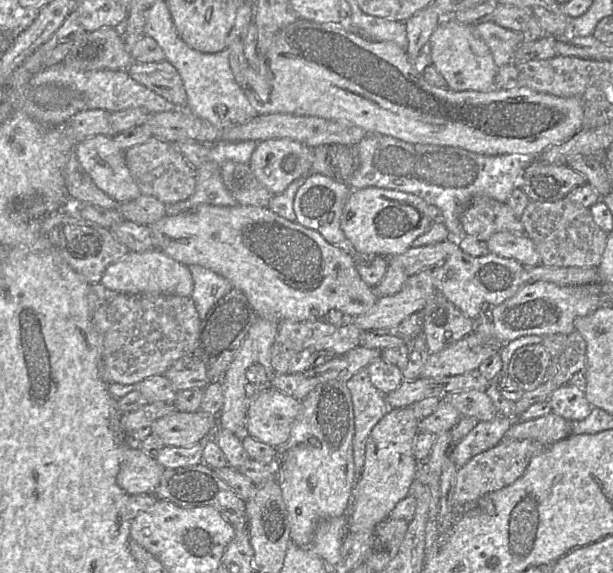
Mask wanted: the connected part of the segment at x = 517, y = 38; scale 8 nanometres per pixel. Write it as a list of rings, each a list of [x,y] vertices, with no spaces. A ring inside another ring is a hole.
[[[493,20],[474,26],[477,34],[491,51],[497,68],[514,62],[514,53],[524,41],[523,32],[496,24]]]

